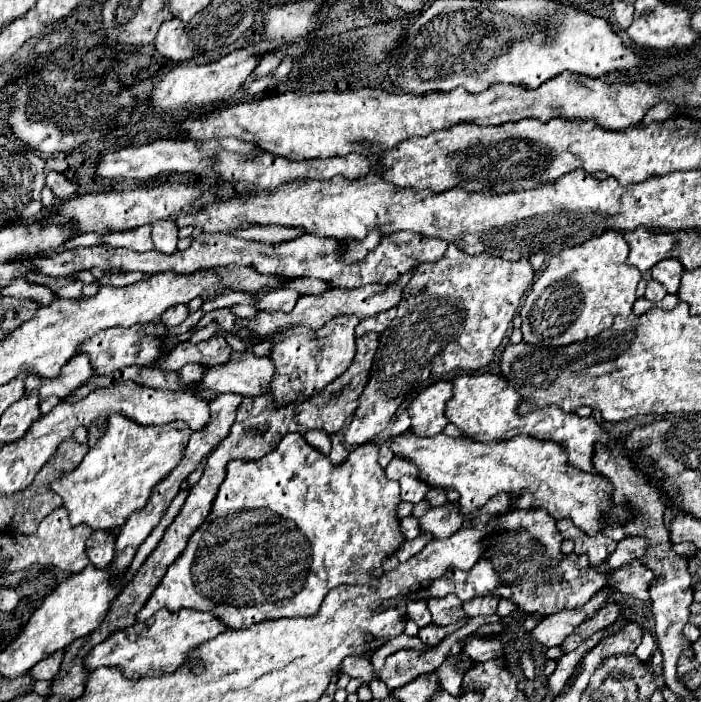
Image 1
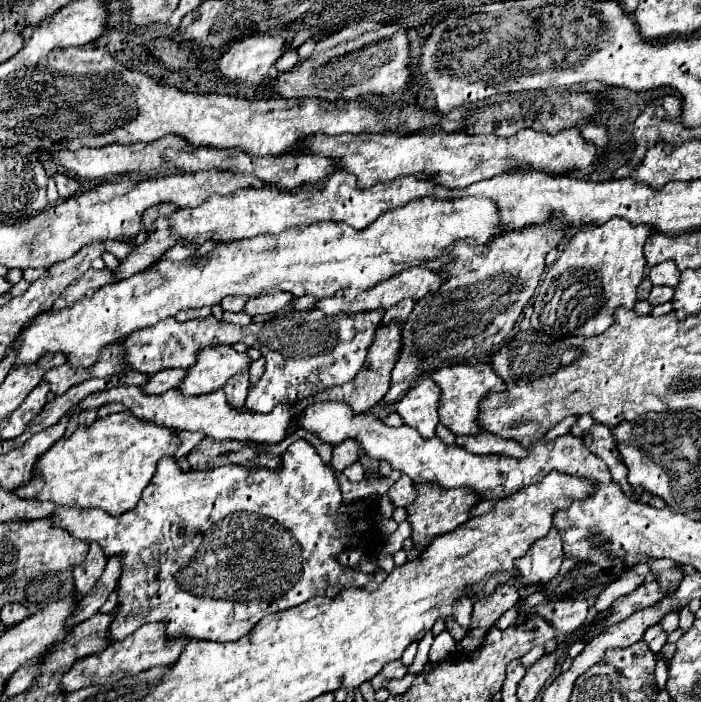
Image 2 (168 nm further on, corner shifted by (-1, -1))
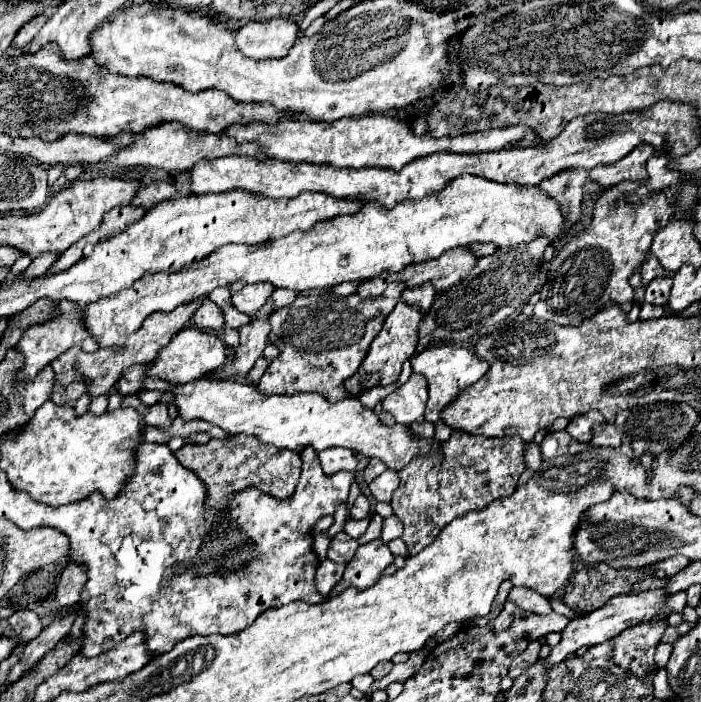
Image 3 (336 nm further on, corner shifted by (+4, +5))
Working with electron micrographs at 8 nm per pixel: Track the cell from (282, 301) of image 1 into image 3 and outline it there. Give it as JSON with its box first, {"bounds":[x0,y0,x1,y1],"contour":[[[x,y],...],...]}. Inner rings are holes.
{"bounds":[231,282,275,316],"contour":[[[267,282],[247,284],[241,292],[237,292],[237,294],[231,296],[231,304],[239,312],[255,316],[255,312],[259,312],[259,308],[263,308],[263,304],[269,300],[269,296],[273,294],[273,290],[275,290],[275,286],[267,284]]]}

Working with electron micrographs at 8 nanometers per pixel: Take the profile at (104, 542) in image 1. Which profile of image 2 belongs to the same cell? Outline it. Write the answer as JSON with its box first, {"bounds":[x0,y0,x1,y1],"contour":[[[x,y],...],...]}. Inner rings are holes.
{"bounds":[74,542,108,596],"contour":[[[92,542],[86,562],[80,564],[78,568],[74,568],[74,592],[78,596],[84,596],[90,592],[90,588],[98,582],[100,574],[104,572],[106,562],[108,560],[104,558],[104,552],[100,550],[100,546],[96,546],[96,542]]]}

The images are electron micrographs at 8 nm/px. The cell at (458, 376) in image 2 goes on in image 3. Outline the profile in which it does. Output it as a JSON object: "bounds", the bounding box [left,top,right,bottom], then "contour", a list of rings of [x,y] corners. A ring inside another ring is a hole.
{"bounds":[411,344,489,422],"contour":[[[453,344],[425,348],[421,354],[417,354],[411,360],[411,366],[413,366],[413,372],[423,374],[429,384],[429,402],[427,402],[427,410],[425,410],[425,420],[429,420],[429,422],[439,422],[443,408],[447,408],[459,396],[461,390],[475,384],[489,370],[489,364],[485,360],[477,358],[477,354],[471,352],[471,348],[453,346]]]}

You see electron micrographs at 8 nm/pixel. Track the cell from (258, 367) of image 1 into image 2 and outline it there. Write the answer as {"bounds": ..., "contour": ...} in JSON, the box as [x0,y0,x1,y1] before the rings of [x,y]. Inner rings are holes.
{"bounds":[178,344,248,396],"contour":[[[226,344],[208,346],[198,352],[196,364],[188,368],[186,380],[182,380],[178,390],[188,396],[220,390],[234,374],[246,370],[248,366],[248,354],[240,354]]]}

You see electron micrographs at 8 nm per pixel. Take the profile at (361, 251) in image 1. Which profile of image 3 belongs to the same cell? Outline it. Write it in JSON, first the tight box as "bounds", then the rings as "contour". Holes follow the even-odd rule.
{"bounds":[83,176,563,348],"contour":[[[459,176],[459,180],[451,180],[443,192],[425,196],[421,200],[403,200],[395,208],[379,208],[379,204],[367,204],[353,216],[337,216],[331,220],[317,222],[311,230],[295,230],[285,238],[271,238],[255,246],[245,244],[227,244],[217,252],[211,252],[203,260],[195,260],[191,266],[183,266],[175,272],[147,272],[143,280],[137,280],[131,288],[109,296],[107,300],[97,300],[95,304],[87,304],[83,308],[83,326],[97,340],[99,348],[123,346],[127,336],[143,324],[143,320],[153,312],[171,312],[177,306],[189,304],[191,300],[199,300],[209,296],[219,286],[229,286],[237,280],[245,284],[255,282],[271,282],[275,288],[289,290],[313,290],[335,286],[341,282],[363,282],[371,278],[379,278],[385,272],[401,272],[409,264],[425,262],[431,258],[439,258],[443,252],[459,246],[467,246],[473,242],[493,242],[497,248],[511,246],[517,248],[533,240],[539,232],[547,234],[551,240],[559,236],[563,228],[563,216],[557,204],[539,192],[537,186],[521,186],[521,184],[497,184],[491,180],[483,180],[479,176]]]}

